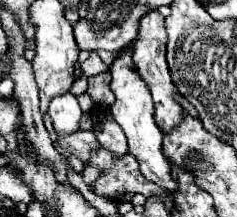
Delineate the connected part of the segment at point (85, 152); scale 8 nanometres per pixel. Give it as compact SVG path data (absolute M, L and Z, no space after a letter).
M91 130L75 132L75 134L67 136L65 140L57 138L55 146L57 146L57 148L61 148L63 152L69 152L69 154L73 154L73 156L81 158L83 162L89 162L89 158L91 158L91 152L93 152L93 150L99 150L99 148L101 148L99 140L95 138L95 134L93 134Z

